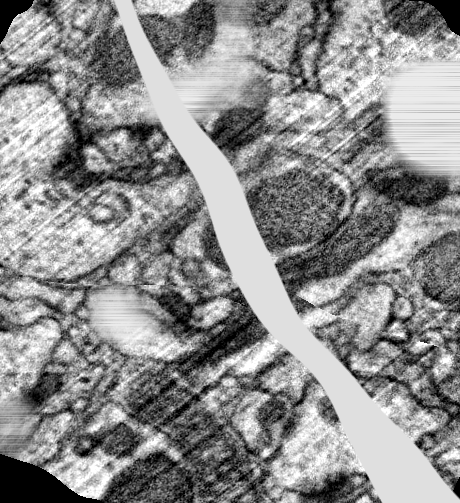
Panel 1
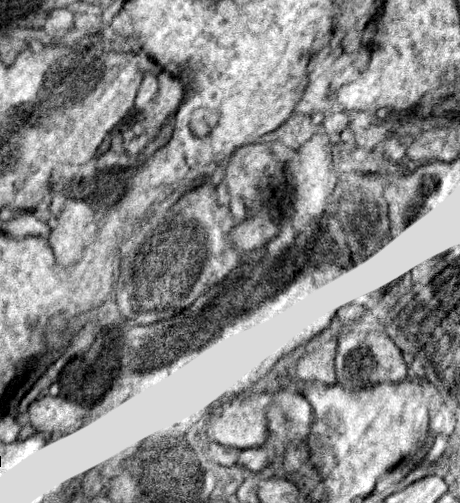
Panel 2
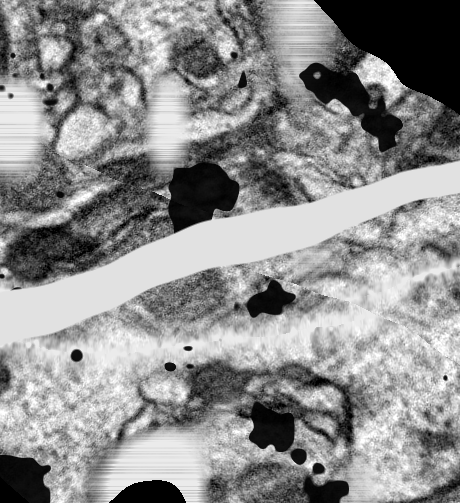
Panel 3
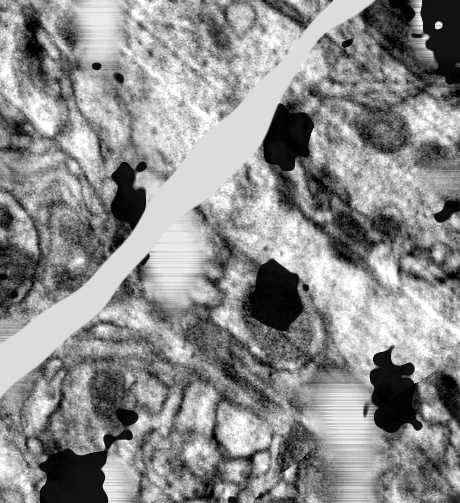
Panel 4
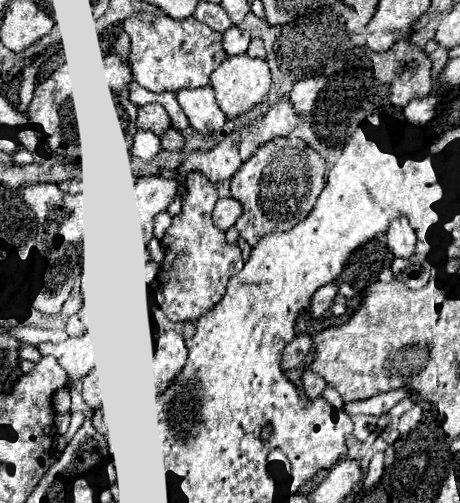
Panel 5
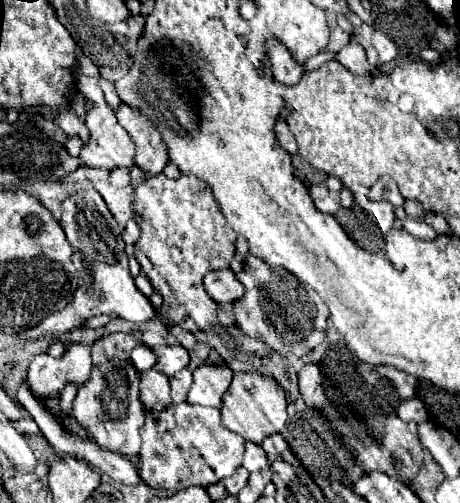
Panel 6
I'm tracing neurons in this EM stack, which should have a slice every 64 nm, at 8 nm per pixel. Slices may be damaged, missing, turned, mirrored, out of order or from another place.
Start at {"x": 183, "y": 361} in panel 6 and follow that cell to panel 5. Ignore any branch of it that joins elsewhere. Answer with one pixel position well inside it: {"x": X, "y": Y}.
{"x": 172, "y": 139}

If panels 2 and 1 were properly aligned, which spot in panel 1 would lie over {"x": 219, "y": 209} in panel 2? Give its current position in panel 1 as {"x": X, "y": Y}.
{"x": 186, "y": 262}

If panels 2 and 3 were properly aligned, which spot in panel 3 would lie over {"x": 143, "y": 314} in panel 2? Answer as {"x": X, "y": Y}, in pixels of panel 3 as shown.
{"x": 118, "y": 242}

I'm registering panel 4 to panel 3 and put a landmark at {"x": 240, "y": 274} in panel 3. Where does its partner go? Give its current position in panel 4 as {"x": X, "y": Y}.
{"x": 223, "y": 283}

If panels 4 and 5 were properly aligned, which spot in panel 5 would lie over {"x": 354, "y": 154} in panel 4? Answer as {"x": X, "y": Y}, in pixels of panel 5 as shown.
{"x": 376, "y": 345}

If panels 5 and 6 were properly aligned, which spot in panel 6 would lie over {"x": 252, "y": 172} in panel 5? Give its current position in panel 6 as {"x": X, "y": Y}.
{"x": 253, "y": 323}

